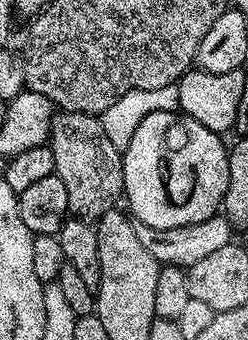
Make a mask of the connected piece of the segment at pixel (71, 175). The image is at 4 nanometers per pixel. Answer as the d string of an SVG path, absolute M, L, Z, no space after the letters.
M55 111L48 143L56 158L55 173L64 182L64 190L68 190L69 215L97 222L123 195L122 152L104 134L101 119L89 112Z

